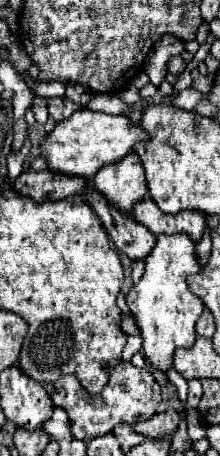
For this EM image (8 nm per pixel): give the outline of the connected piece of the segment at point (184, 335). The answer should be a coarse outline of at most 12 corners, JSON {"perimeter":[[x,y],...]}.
{"perimeter":[[188,235],[156,237],[144,275],[126,295],[144,355],[172,367],[196,341],[204,303]]}

